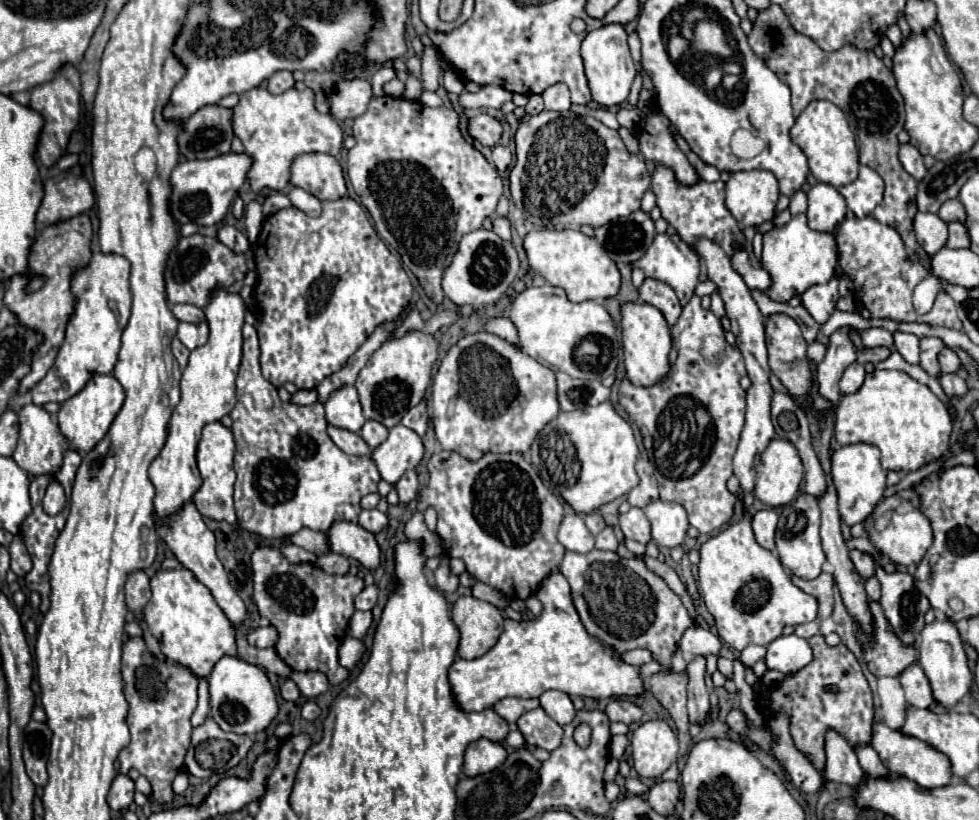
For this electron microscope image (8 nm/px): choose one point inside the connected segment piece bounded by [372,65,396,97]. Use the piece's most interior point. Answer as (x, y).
(384, 74)

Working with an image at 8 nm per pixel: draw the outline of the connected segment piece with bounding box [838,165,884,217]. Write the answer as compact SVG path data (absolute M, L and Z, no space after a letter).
M862 165L858 179L852 181L850 185L842 185L838 191L844 195L848 209L856 217L866 217L882 201L884 181L880 179L880 175L876 171Z

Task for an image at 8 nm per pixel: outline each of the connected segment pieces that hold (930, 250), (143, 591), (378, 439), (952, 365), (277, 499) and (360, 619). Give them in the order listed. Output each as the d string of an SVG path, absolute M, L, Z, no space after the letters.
M918 213L914 219L916 241L920 247L932 257L936 251L946 247L948 241L948 225L934 213Z
M134 571L126 579L126 605L134 615L142 613L142 607L150 599L150 585L148 575L144 571Z
M366 421L362 431L360 431L360 435L368 443L370 449L376 449L388 437L388 429L378 421Z
M944 347L944 349L940 351L938 363L940 363L940 371L942 371L942 373L956 373L956 371L960 369L960 359L958 359L958 355L956 355L952 349L948 349L948 347Z
M252 323L244 325L244 355L242 365L236 379L236 395L238 403L232 409L232 433L236 441L236 455L234 455L234 469L236 469L236 485L234 485L234 509L236 517L238 511L248 511L248 517L240 517L238 525L256 533L264 539L276 537L290 537L296 531L308 527L316 531L328 531L328 527L338 521L358 521L360 515L360 499L362 495L376 493L380 475L376 465L370 457L360 455L346 455L342 449L334 445L334 441L326 433L326 417L324 405L296 405L296 403L282 403L278 397L278 389L268 383L260 373L260 343Z
M356 611L352 615L352 619L350 619L350 623L348 623L346 635L354 637L354 639L362 639L366 635L370 623L372 623L372 613L370 611L366 611L366 613L364 611Z

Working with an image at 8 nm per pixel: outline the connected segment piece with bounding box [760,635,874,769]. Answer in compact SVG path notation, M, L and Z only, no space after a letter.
M820 635L808 639L808 643L814 651L814 661L792 677L788 677L786 681L778 683L774 689L762 689L760 697L764 705L772 711L788 713L792 717L790 735L798 751L802 751L818 769L822 769L826 763L824 733L828 727L842 733L850 745L870 743L874 723L874 701L860 663L844 645L828 647L824 637Z

